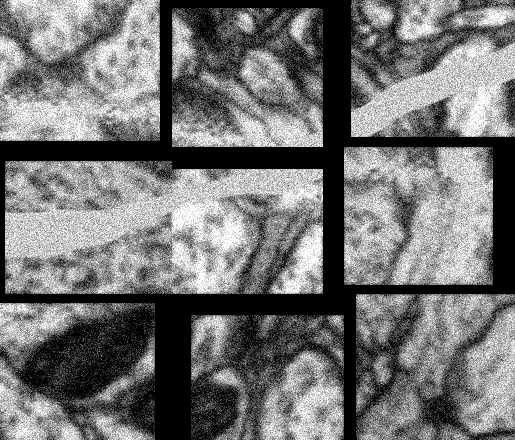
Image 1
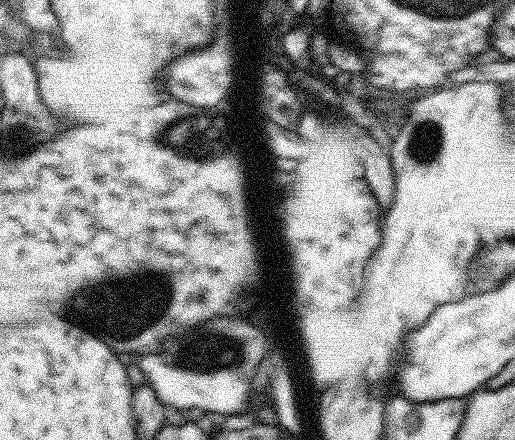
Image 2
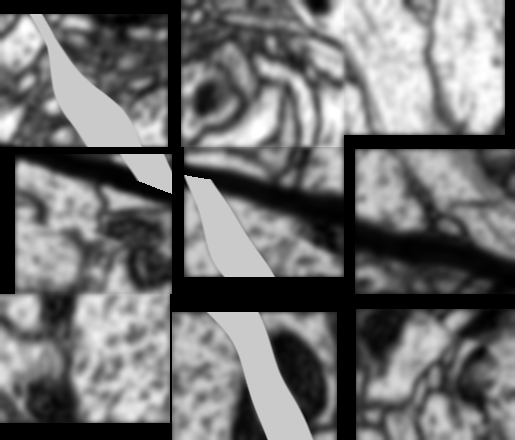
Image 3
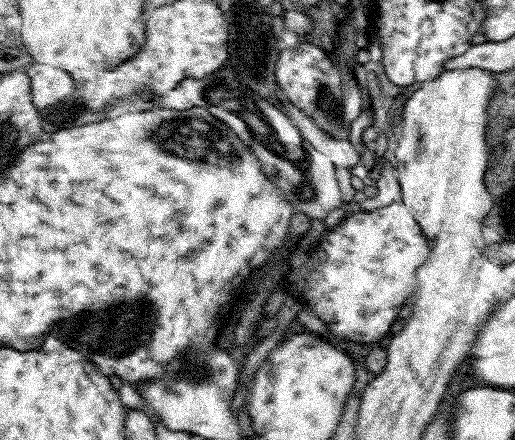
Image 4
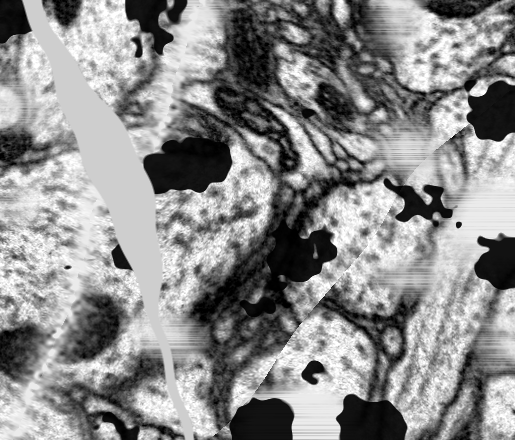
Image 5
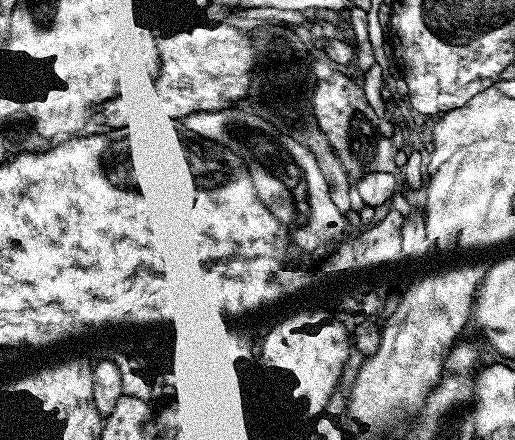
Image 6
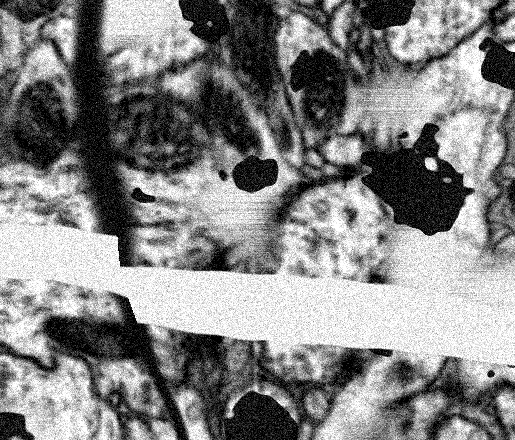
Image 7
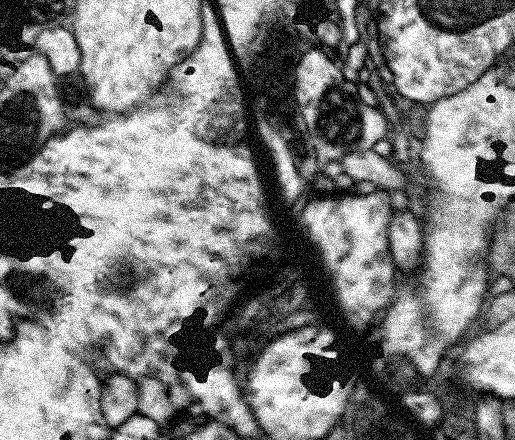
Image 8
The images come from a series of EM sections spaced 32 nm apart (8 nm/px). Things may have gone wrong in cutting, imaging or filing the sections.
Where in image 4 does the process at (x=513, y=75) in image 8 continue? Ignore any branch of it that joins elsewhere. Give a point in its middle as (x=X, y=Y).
(x=507, y=56)

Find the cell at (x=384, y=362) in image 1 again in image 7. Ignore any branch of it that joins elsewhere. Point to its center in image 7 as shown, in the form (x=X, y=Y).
(x=316, y=402)

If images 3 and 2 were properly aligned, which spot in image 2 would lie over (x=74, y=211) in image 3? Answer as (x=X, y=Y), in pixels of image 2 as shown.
(x=218, y=78)

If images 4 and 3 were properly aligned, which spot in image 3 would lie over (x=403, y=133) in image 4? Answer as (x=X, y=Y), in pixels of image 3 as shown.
(x=290, y=8)

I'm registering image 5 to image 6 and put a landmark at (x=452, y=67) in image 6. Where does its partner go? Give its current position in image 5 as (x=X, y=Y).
(x=453, y=42)

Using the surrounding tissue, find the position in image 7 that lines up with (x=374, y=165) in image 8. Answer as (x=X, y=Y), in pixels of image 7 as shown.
(x=356, y=151)

